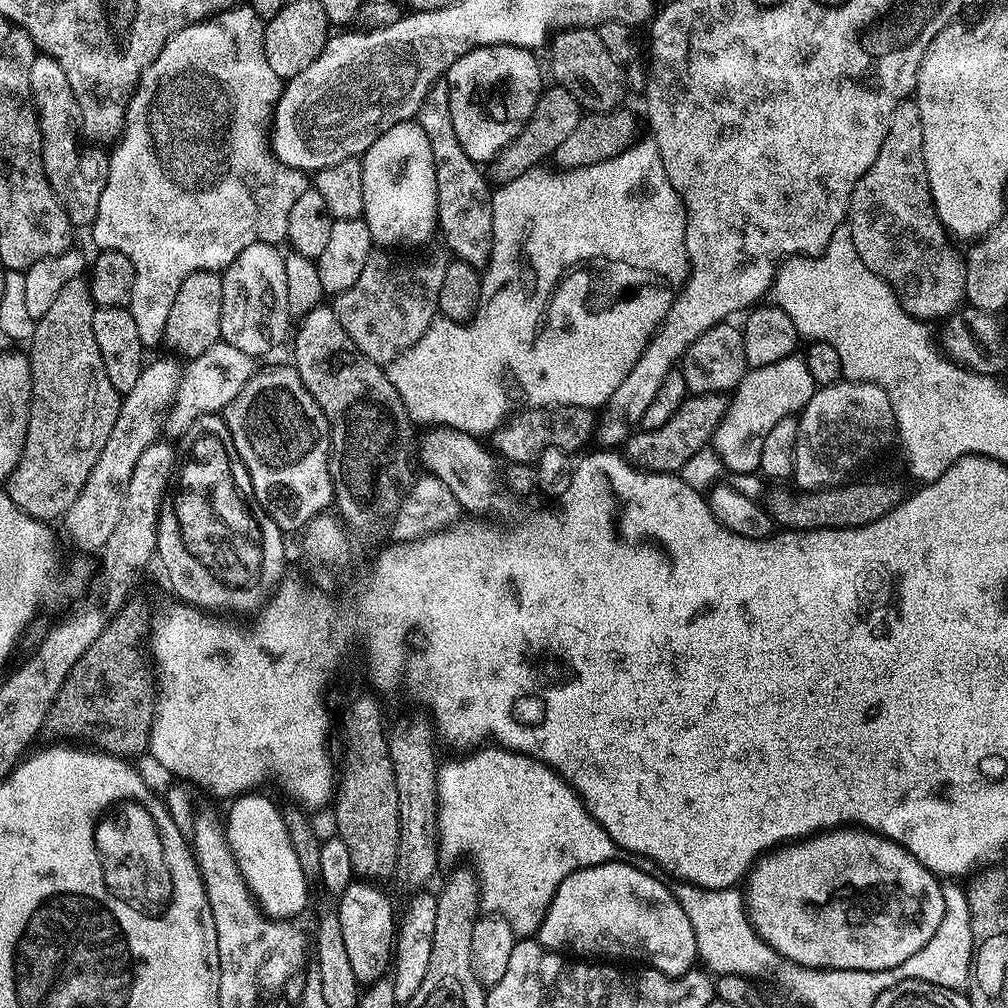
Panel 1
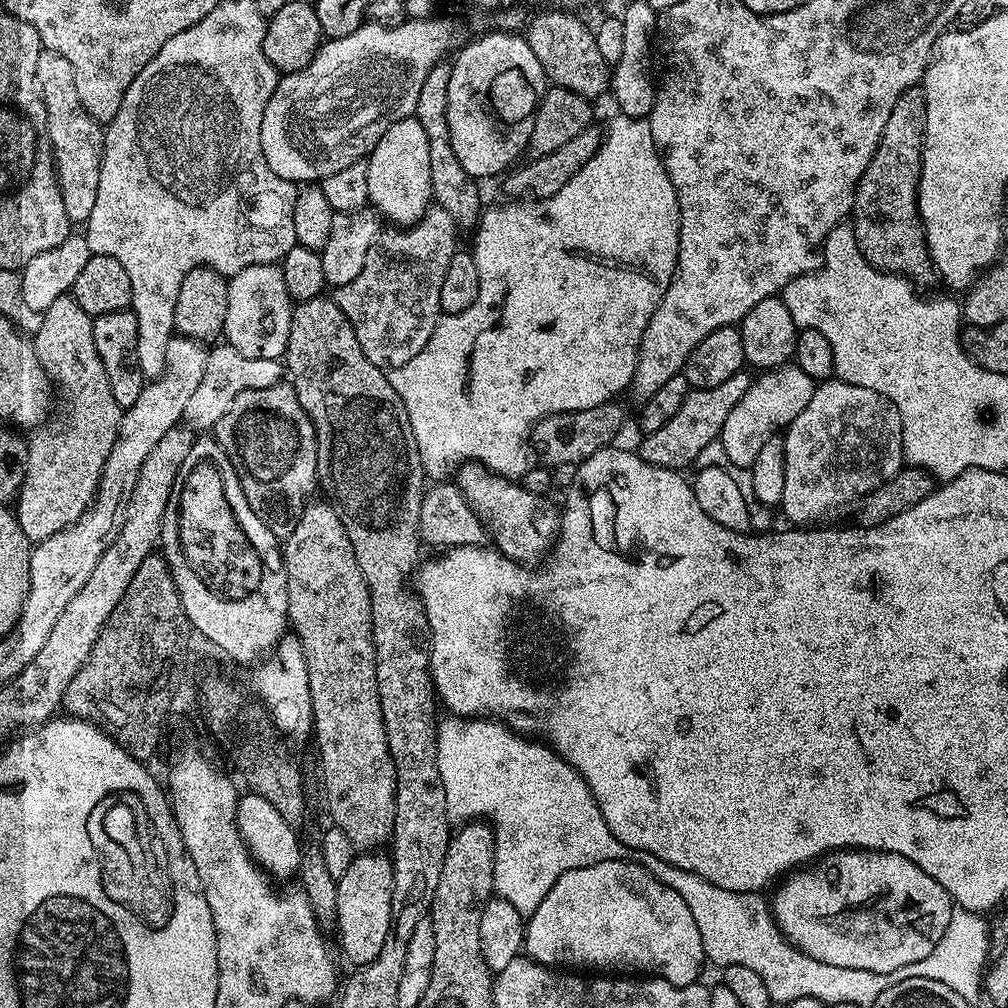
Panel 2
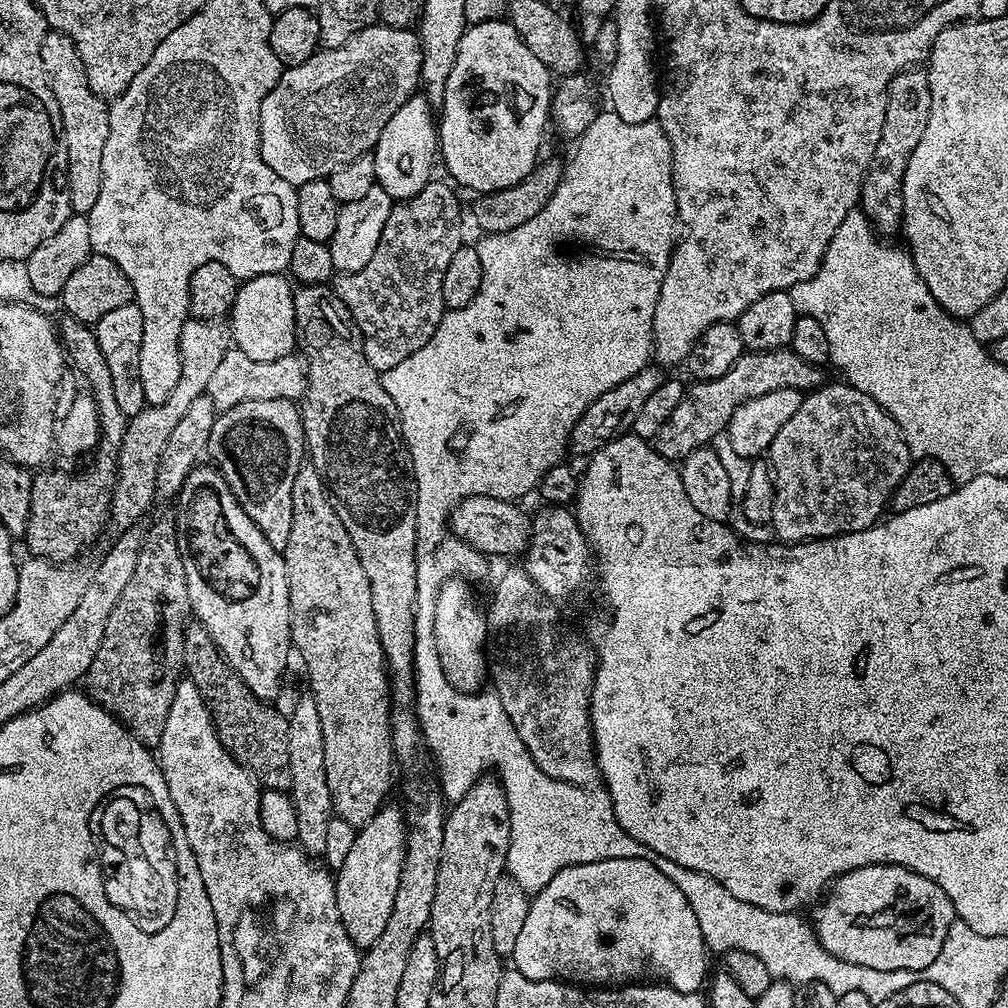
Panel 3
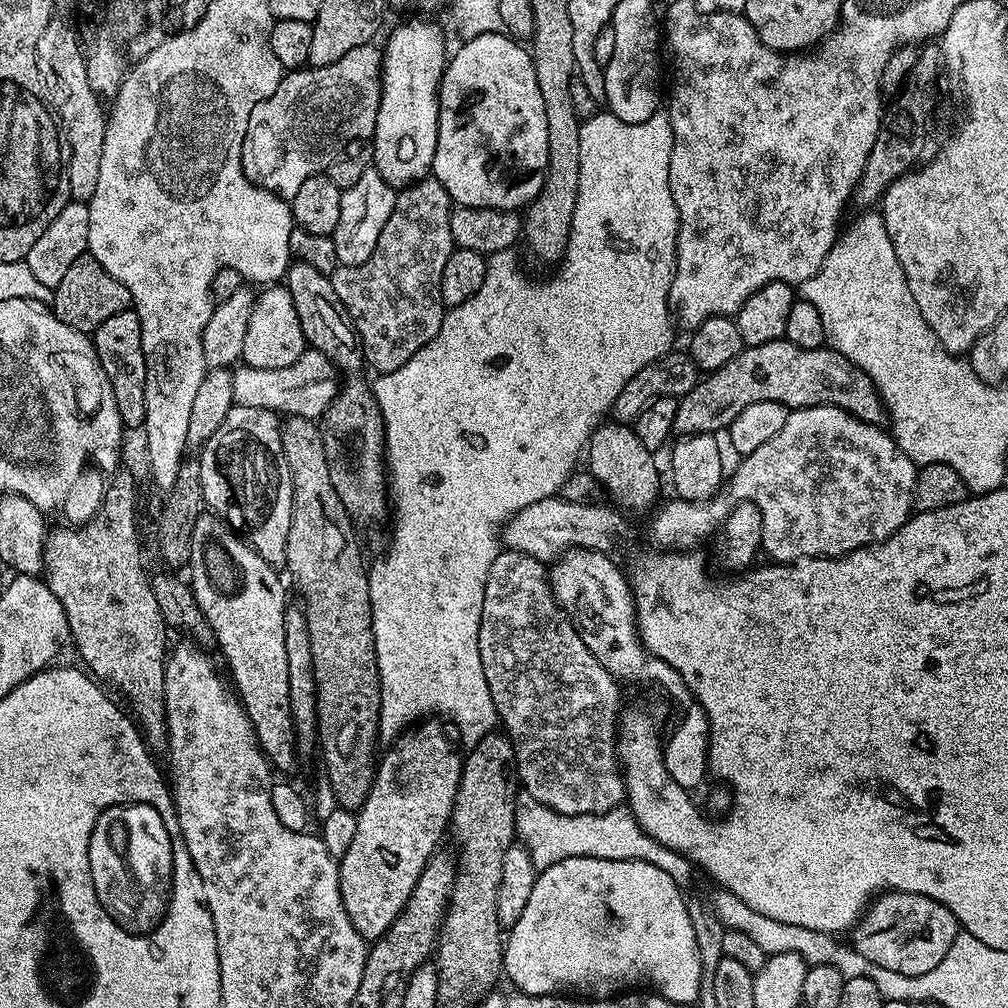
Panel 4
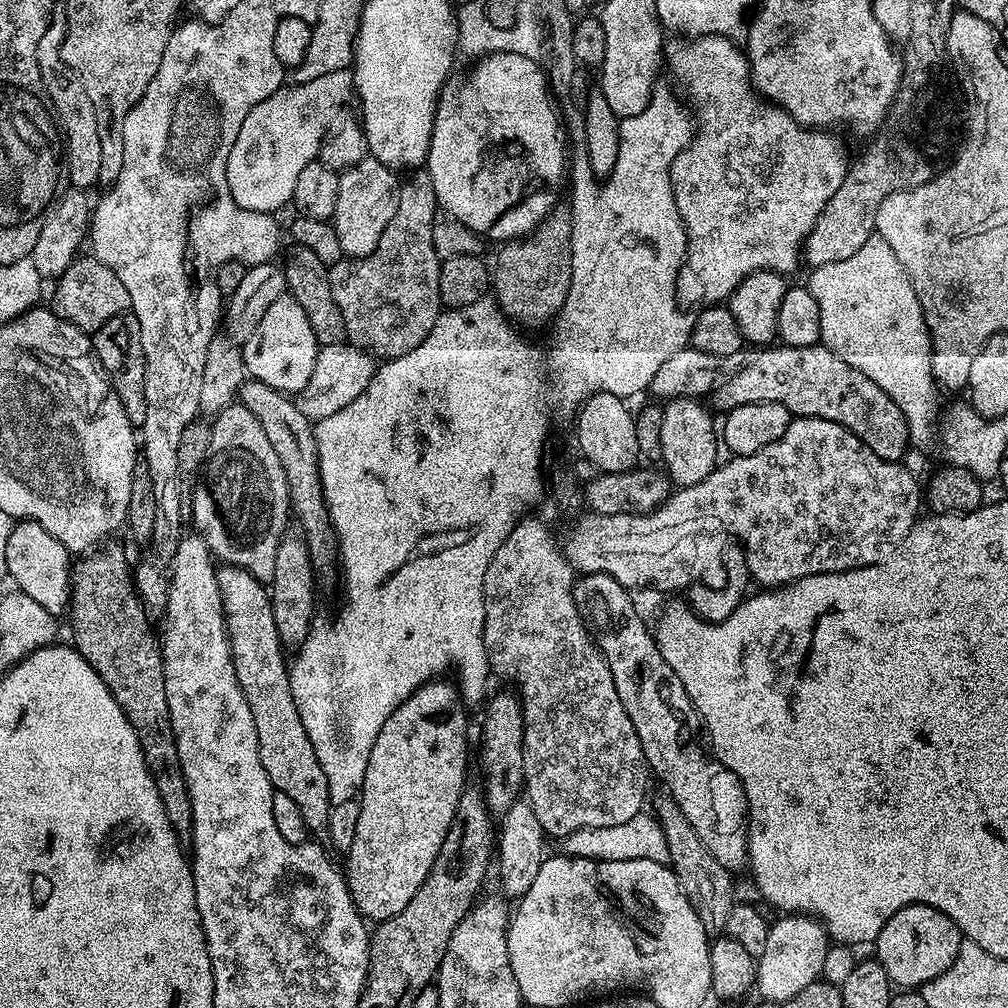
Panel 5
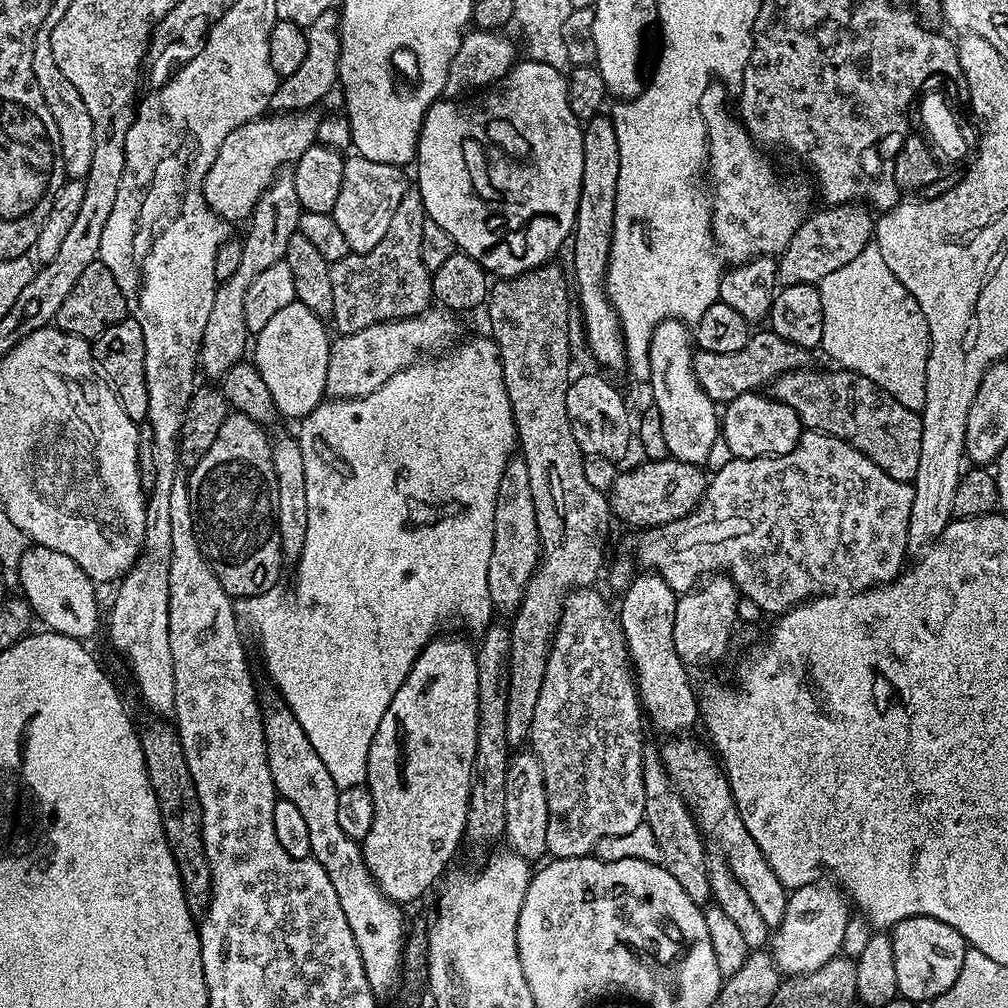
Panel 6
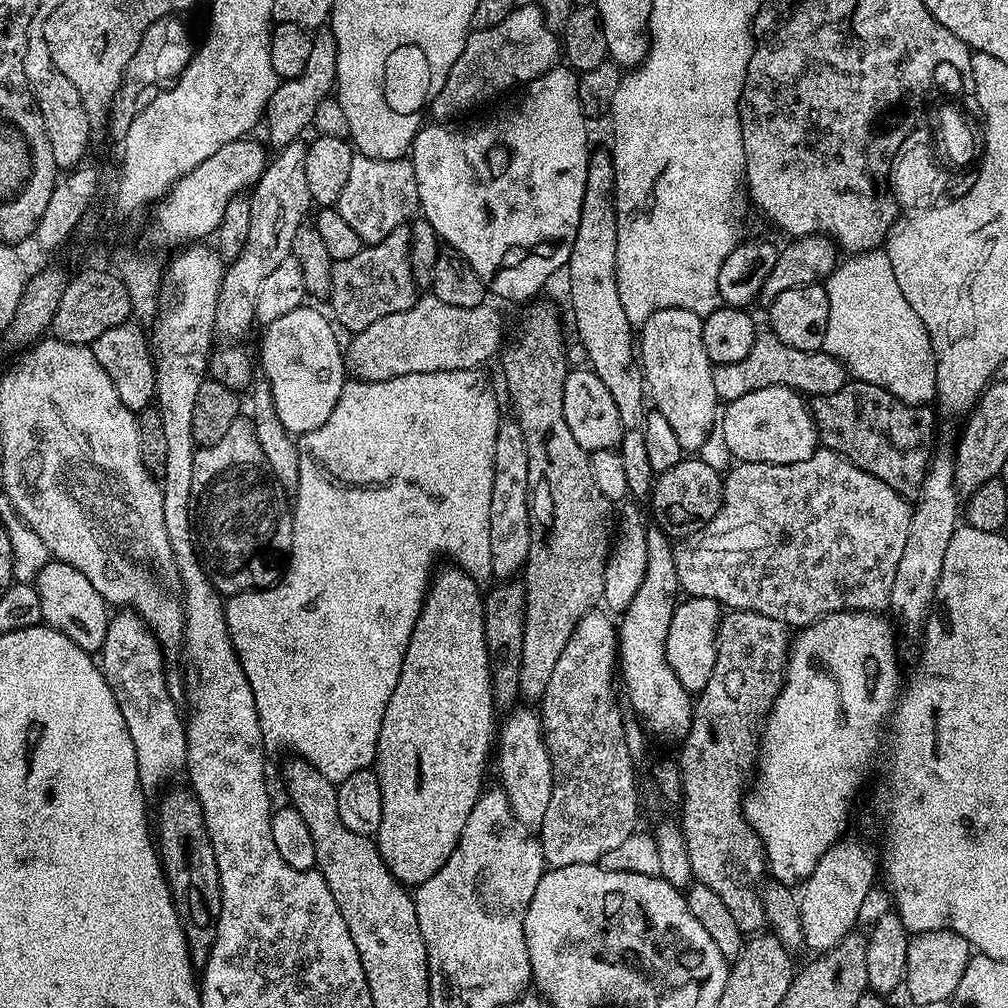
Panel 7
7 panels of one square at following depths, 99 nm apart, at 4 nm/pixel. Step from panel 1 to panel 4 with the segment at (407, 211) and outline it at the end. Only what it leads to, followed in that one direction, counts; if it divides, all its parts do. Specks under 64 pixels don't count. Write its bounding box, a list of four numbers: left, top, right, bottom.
[370,18,446,189]

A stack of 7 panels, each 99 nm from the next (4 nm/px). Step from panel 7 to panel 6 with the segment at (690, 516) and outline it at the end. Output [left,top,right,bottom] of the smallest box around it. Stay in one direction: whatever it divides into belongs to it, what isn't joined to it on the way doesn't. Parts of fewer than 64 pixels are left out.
[607,458,709,530]

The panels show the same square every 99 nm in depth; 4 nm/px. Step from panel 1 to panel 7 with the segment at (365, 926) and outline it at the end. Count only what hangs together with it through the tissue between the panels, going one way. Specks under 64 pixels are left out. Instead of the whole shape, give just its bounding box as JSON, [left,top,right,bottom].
[374,566,494,886]

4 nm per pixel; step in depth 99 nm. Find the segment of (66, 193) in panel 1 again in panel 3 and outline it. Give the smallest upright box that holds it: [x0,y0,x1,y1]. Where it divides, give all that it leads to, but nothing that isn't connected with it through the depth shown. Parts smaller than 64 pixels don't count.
[40,31,110,214]

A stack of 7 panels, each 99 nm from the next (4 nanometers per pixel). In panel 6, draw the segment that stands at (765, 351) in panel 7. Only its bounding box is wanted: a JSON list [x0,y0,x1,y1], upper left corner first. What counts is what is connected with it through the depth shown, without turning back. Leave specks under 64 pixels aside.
[692,330,809,405]

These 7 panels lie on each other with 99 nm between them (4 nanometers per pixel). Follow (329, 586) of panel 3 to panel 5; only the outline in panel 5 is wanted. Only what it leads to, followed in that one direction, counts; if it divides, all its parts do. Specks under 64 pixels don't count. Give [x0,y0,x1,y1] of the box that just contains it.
[238,378,338,570]

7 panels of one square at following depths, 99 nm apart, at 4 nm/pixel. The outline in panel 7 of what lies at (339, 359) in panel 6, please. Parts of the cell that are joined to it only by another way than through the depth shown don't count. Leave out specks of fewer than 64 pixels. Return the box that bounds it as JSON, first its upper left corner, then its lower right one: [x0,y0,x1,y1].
[344,294,504,380]

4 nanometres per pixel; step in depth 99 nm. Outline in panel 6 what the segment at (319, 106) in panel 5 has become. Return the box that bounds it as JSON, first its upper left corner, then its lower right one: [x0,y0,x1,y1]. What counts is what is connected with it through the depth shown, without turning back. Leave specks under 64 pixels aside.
[204,110,322,221]

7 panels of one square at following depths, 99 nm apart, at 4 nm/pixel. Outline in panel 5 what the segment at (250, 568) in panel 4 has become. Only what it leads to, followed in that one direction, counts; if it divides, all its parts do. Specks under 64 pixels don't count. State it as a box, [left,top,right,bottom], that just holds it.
[216,567,333,837]

